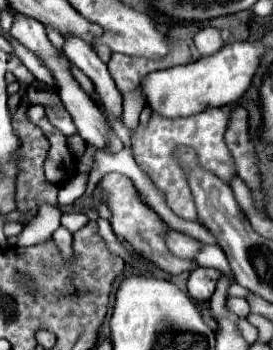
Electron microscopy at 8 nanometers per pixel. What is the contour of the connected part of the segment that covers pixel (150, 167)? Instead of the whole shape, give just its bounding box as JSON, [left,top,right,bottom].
[133,108,235,220]

